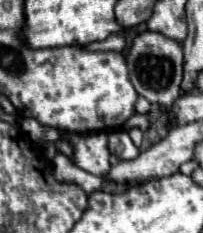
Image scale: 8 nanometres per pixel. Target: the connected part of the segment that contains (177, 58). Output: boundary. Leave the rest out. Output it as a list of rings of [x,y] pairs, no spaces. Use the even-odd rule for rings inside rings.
[[[154,31],[140,33],[126,53],[126,61],[128,61],[128,69],[130,69],[130,81],[136,89],[136,93],[146,97],[150,103],[160,105],[162,109],[170,111],[174,101],[178,99],[178,91],[180,91],[182,59],[184,59],[184,53],[180,49],[180,43],[164,37],[162,33],[154,33]]]

